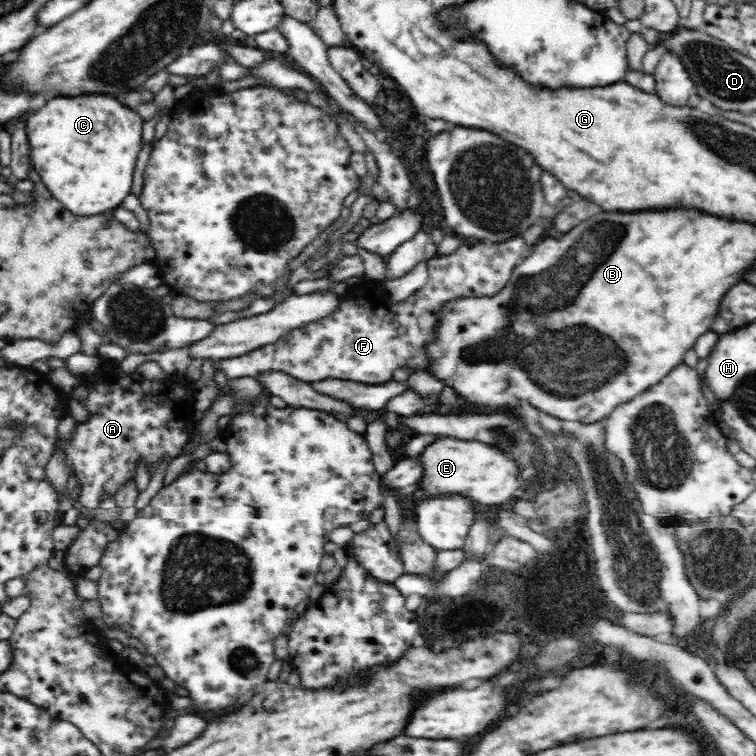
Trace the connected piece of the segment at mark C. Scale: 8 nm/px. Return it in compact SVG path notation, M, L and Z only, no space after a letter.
M80 96L80 98L54 98L50 100L42 110L30 114L28 118L28 138L30 138L30 152L29 158L31 160L31 166L36 174L40 176L42 184L51 192L54 200L58 200L64 204L65 208L76 216L93 216L96 213L110 213L116 210L116 208L122 206L126 196L130 194L130 188L132 188L132 174L134 174L134 167L136 166L136 160L138 160L138 153L142 148L142 132L143 132L143 118L136 114L134 110L130 110L130 107L126 107L121 102L120 98L110 96Z

